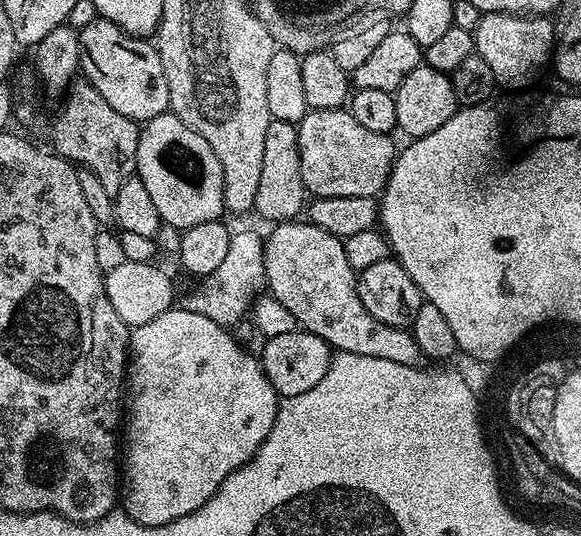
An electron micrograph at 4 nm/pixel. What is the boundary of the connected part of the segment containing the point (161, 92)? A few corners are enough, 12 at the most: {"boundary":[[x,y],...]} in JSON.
{"boundary":[[105,17],[77,34],[79,73],[119,115],[170,112],[156,44]]}

